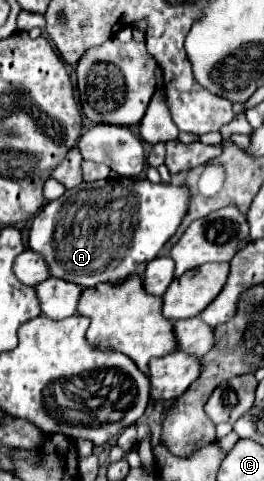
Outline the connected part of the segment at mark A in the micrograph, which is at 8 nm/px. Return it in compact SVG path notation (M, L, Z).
M107 178L83 182L67 190L61 198L47 202L45 208L35 216L29 234L29 248L45 256L51 276L55 278L75 282L83 288L97 286L101 282L121 282L131 274L143 274L145 264L151 262L161 252L163 244L177 232L189 204L191 190L185 184L153 184L147 178Z

